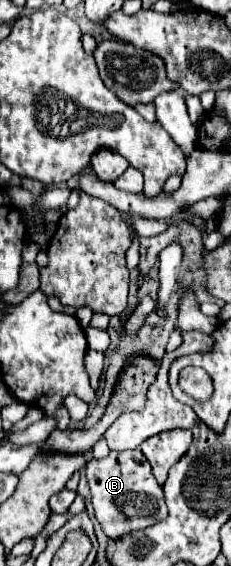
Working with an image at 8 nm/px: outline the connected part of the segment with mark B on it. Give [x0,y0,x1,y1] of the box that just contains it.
[85,448,167,538]

